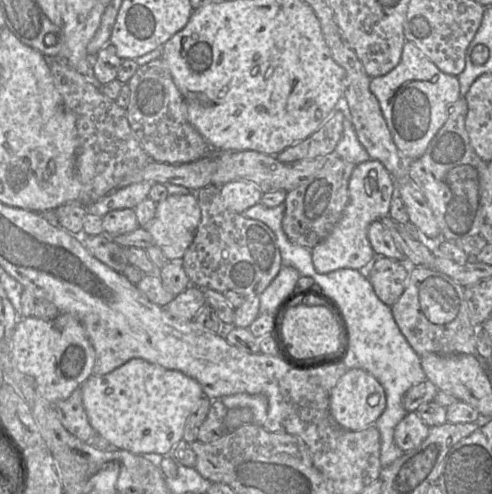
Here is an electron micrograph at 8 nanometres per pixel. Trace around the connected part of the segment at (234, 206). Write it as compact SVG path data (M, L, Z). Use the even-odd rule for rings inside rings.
M244 180L228 182L220 190L225 207L239 214L260 202L263 194L254 182Z

